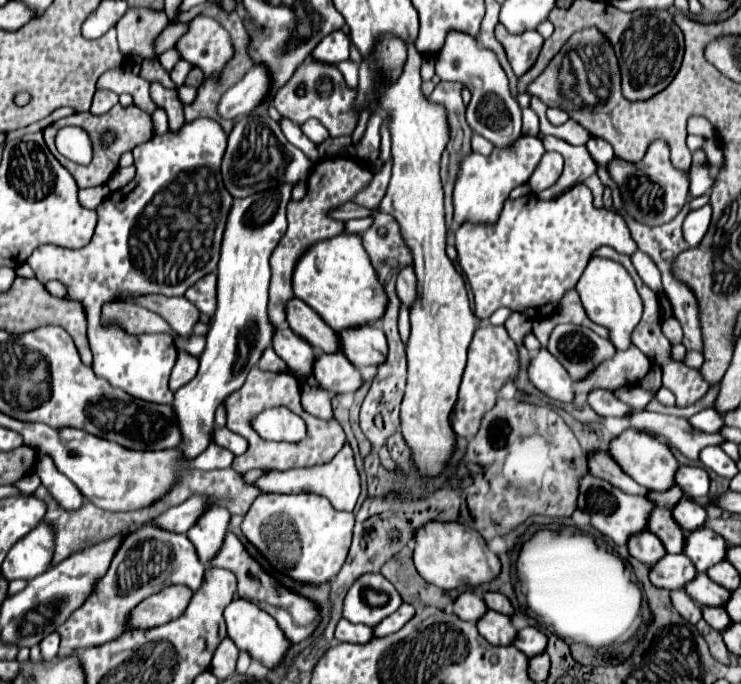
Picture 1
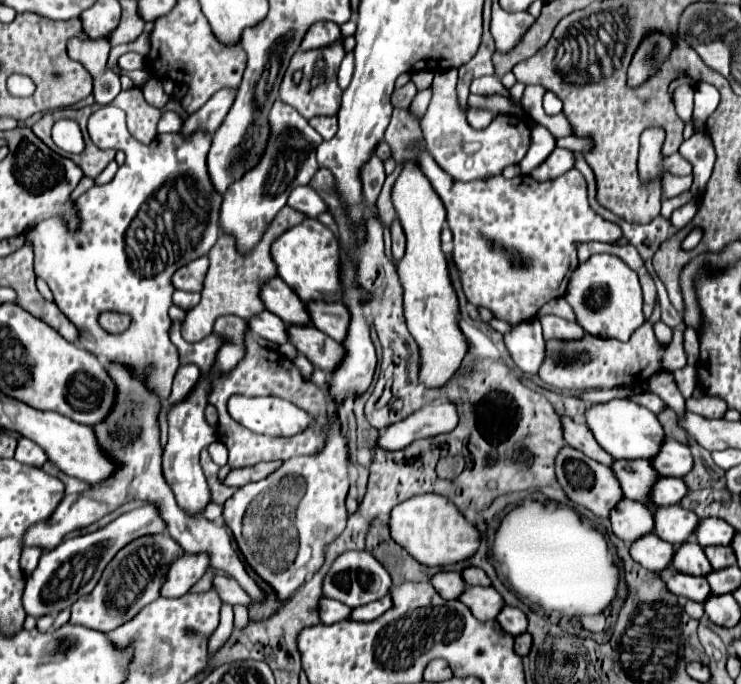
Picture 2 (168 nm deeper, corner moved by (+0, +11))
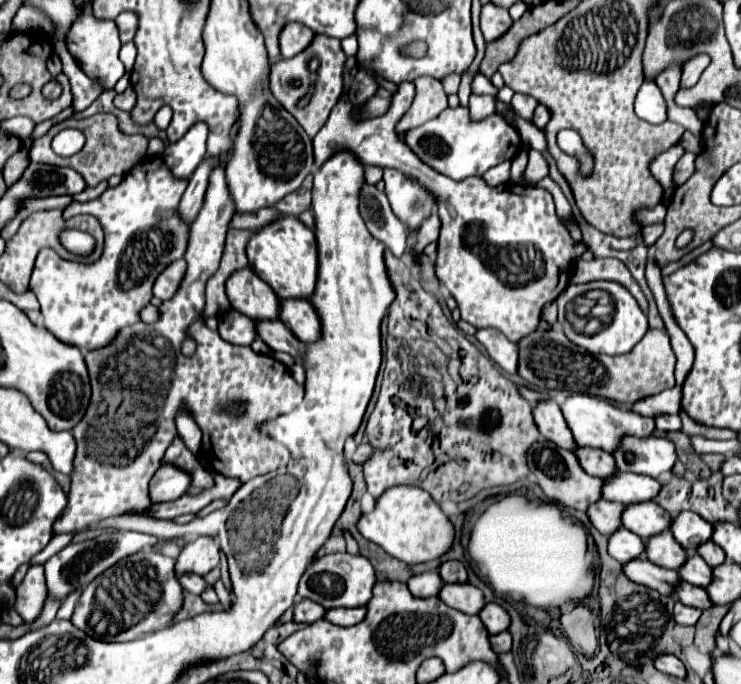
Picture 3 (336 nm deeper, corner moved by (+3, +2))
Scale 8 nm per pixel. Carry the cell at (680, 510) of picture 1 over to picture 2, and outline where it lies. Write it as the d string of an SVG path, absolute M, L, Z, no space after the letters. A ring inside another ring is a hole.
M662 477L654 489L652 489L652 503L658 507L666 507L666 505L678 505L682 501L682 497L686 497L688 487L682 479L674 479L674 477Z

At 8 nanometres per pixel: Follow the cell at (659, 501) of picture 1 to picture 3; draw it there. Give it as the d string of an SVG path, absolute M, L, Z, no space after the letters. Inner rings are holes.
M577 446L575 456L579 458L579 464L587 474L597 476L597 478L607 478L615 472L615 462L613 456L607 454L605 450L591 450L589 446Z

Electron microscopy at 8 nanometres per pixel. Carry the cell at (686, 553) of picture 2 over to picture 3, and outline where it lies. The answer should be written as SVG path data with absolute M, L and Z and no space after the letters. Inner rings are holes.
M663 530L645 542L645 556L657 566L677 570L687 560L687 550L683 550L683 546L675 542L669 530Z

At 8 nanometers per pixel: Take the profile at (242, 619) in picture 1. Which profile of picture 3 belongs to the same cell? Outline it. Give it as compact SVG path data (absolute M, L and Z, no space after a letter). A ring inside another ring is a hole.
M181 574L177 576L177 580L183 586L183 590L189 590L191 594L201 594L203 588L207 586L207 582L199 574Z

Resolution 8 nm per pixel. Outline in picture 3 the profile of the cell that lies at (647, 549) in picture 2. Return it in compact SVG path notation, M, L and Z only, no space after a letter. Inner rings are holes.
M623 526L607 538L607 550L621 564L625 564L633 558L645 558L645 542Z

